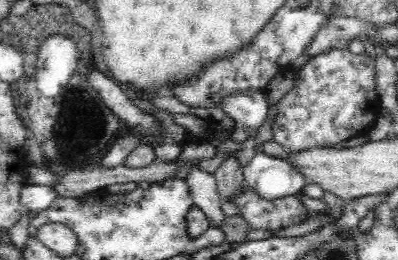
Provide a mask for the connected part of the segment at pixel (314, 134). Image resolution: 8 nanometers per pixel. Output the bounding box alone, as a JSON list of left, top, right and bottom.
[271,48,381,154]

